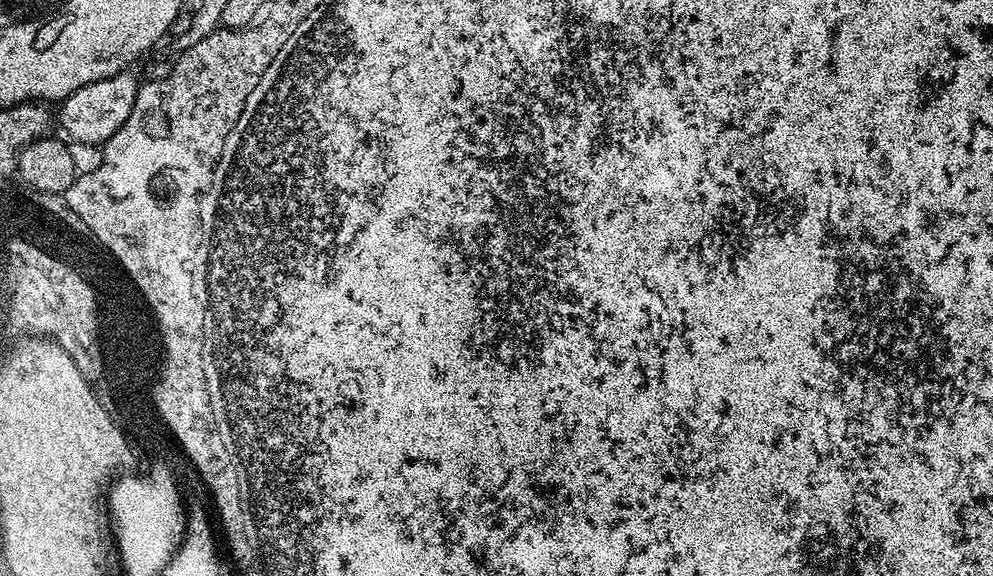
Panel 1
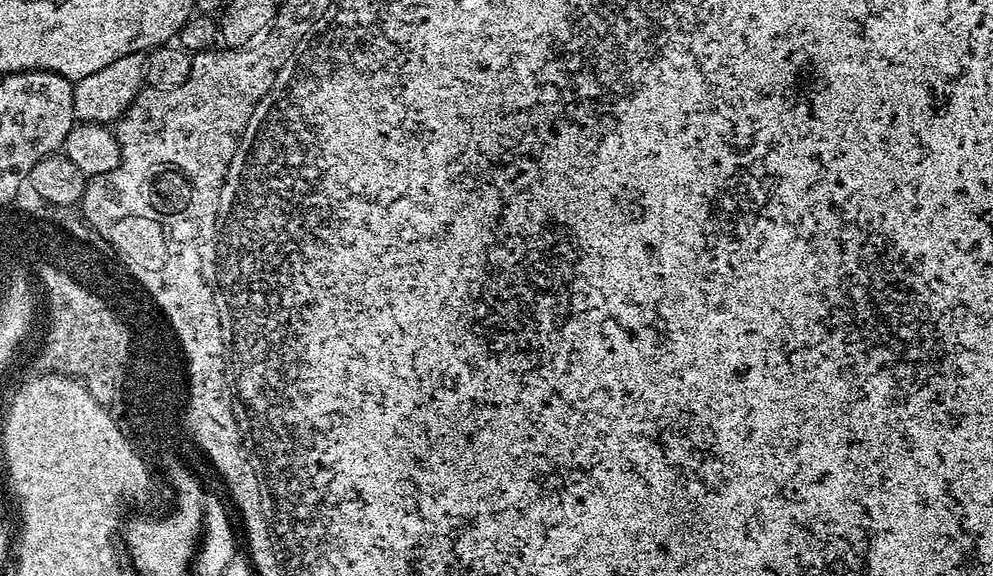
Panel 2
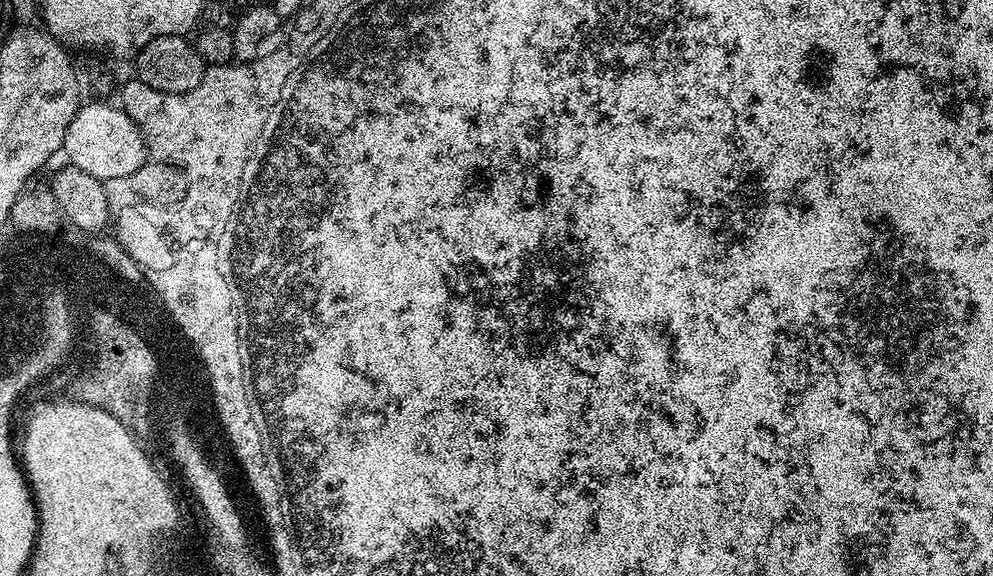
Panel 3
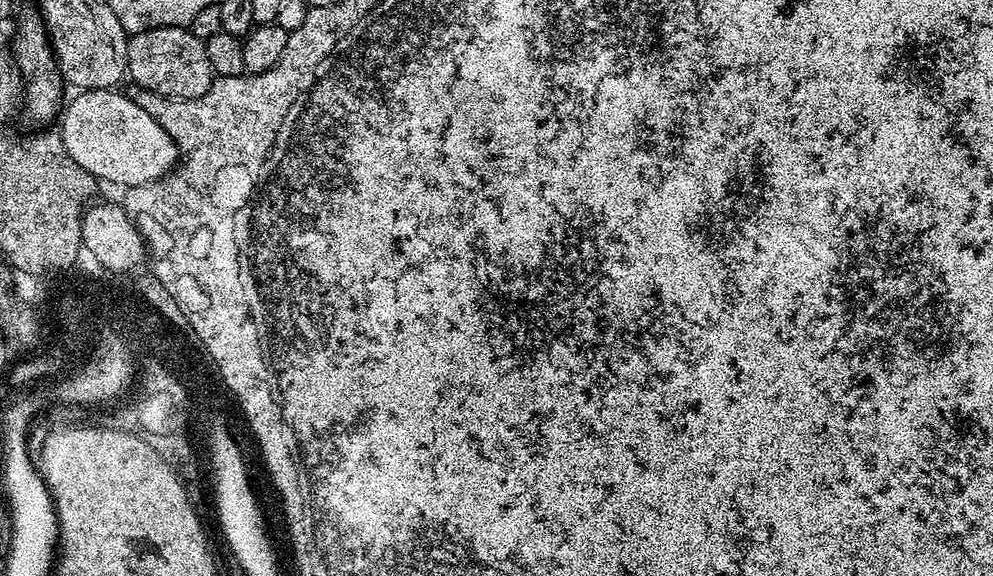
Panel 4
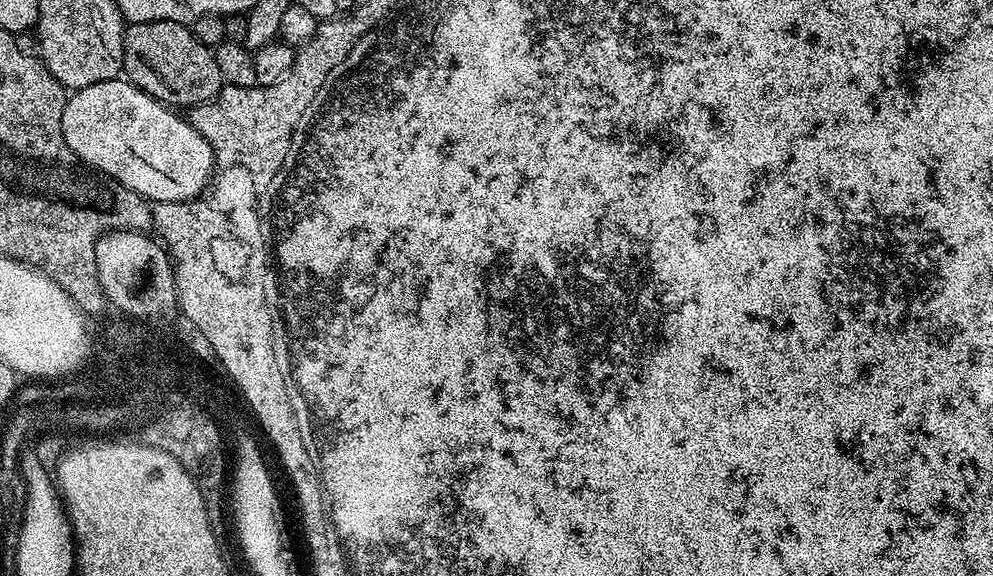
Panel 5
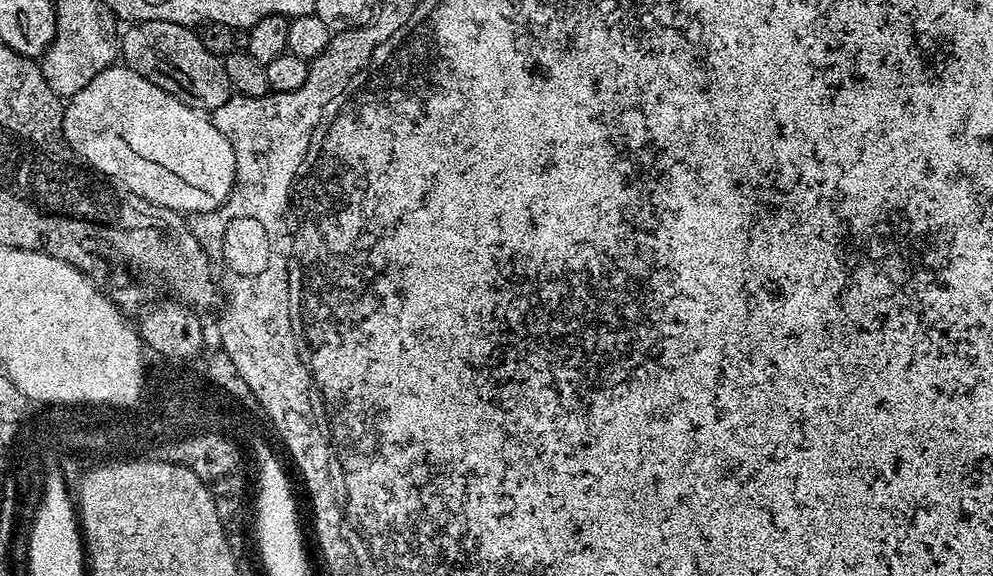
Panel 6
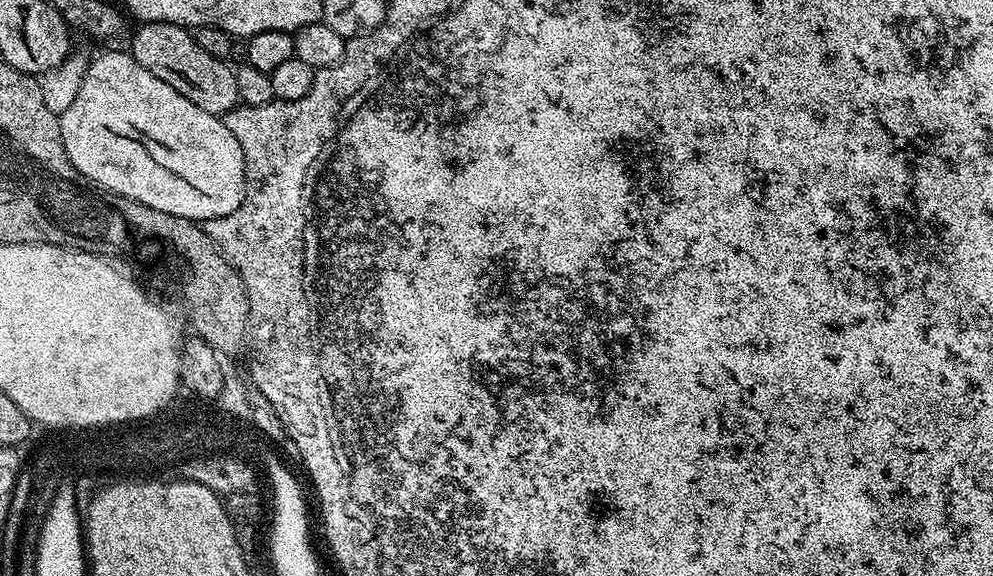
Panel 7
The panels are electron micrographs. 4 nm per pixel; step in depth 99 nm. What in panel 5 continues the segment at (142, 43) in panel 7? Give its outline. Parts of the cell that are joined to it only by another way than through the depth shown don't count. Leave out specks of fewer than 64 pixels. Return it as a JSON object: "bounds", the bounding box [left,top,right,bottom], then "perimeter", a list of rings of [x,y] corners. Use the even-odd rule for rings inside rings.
{"bounds":[123,20,222,110],"perimeter":[[[169,20],[128,24],[125,27],[123,75],[128,83],[135,84],[155,100],[180,110],[207,104],[222,87],[213,49],[200,42],[189,25]]]}

